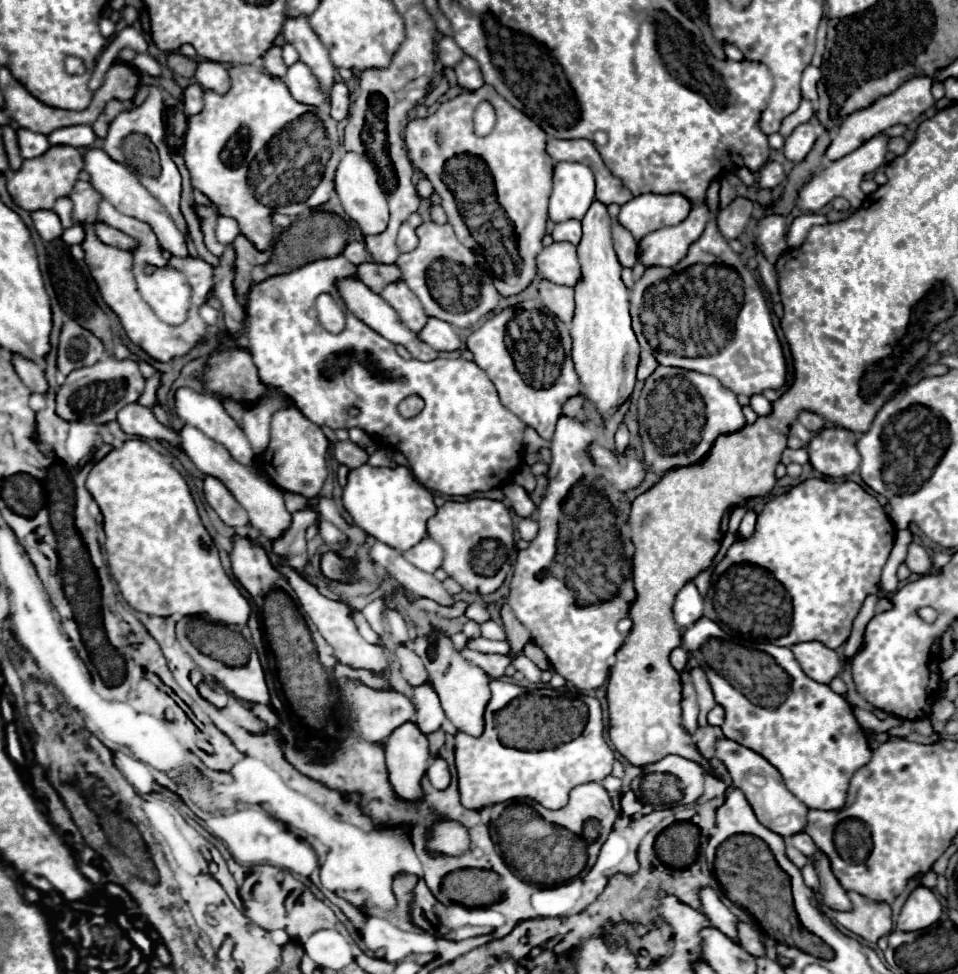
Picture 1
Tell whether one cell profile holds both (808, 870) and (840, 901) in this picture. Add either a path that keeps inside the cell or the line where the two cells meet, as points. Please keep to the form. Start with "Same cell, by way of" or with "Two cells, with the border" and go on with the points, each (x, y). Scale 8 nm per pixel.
Two cells, with the border (814, 864), (821, 884), (820, 892)

